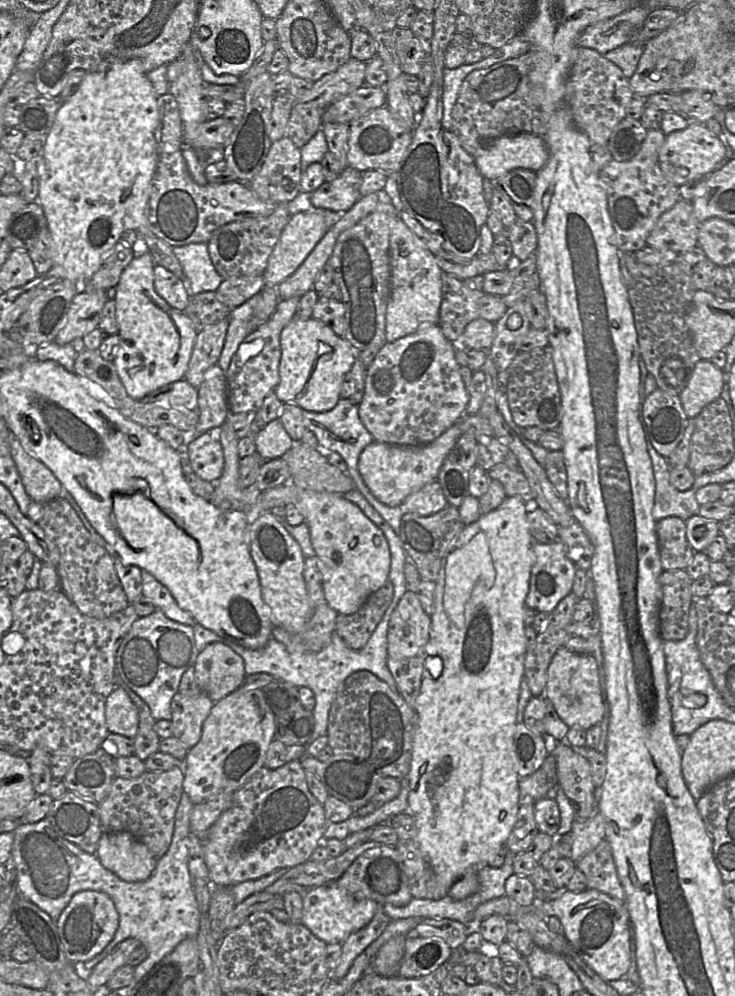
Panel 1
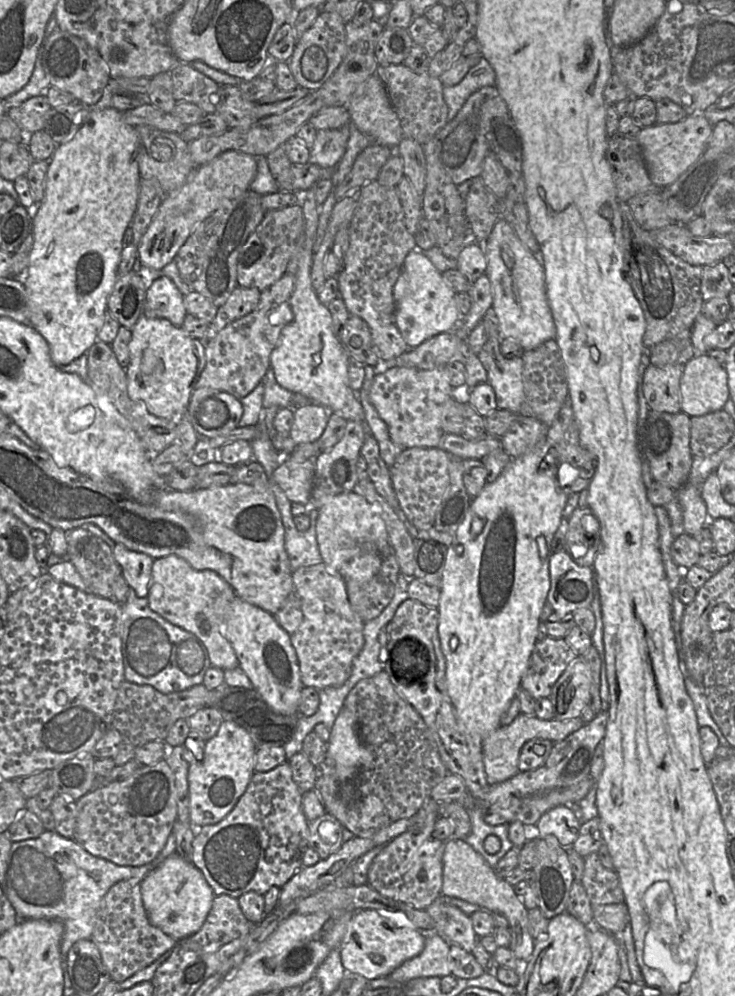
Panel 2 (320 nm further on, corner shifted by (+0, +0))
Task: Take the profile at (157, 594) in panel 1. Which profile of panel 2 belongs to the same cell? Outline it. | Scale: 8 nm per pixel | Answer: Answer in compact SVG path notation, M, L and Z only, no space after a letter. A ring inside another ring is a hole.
M169 555L154 559L149 607L168 622L197 636L206 646L211 666L222 670L239 667L235 651L225 636L228 607L236 598L232 586L212 570L196 570L186 560Z

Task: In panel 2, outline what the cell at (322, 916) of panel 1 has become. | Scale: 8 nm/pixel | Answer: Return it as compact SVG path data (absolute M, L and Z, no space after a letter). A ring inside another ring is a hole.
M374 909L355 911L339 946L344 969L373 980L388 976L403 962L419 955L425 946L425 936L413 928L402 913L383 913Z

